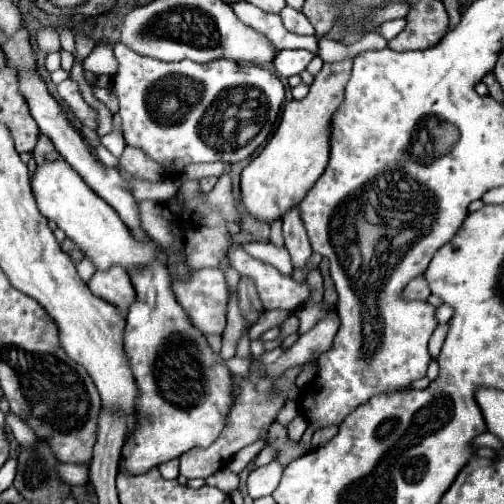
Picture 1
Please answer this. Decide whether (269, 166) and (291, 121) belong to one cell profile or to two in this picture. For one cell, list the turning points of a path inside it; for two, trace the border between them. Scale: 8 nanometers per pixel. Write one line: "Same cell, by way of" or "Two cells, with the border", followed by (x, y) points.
Same cell, by way of (286, 145)

